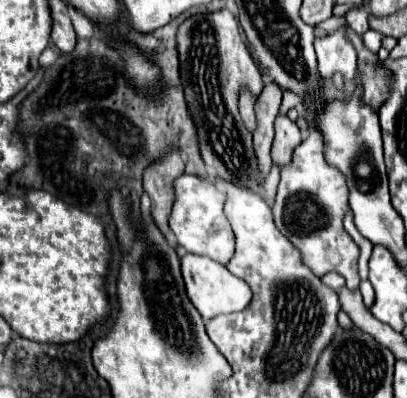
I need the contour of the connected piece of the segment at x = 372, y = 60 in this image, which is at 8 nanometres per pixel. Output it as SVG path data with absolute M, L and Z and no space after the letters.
M349 30L349 40L353 42L353 46L357 48L357 54L359 54L359 70L361 70L361 78L363 78L363 98L367 104L371 104L373 110L379 110L379 106L385 102L385 98L389 96L389 88L385 86L387 80L385 80L385 68L379 68L377 62L377 54L369 52L363 42L361 42L361 36L357 36L355 32Z

